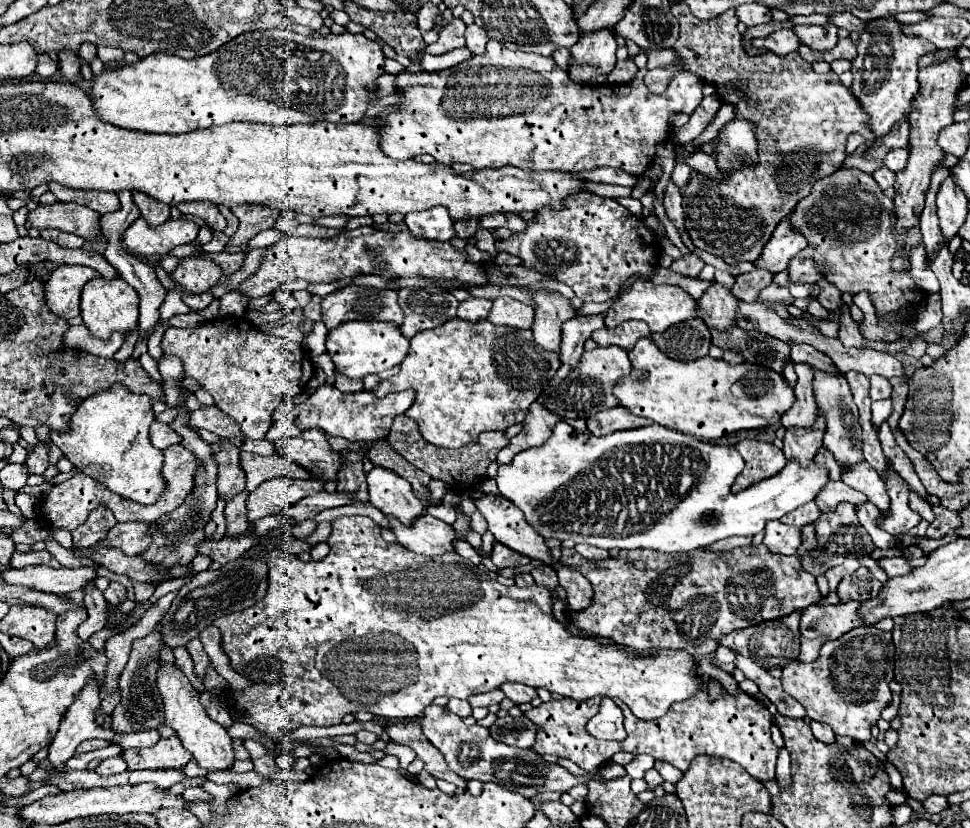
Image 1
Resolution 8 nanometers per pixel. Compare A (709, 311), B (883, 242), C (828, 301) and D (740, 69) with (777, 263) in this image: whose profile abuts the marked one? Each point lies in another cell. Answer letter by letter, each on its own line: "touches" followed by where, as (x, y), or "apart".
A: apart
B: touches (799, 230)
C: apart
D: touches (770, 238)

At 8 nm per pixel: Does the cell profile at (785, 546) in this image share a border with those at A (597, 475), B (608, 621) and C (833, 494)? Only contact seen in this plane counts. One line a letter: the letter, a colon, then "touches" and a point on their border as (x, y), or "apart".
A: touches (770, 520)
B: touches (777, 552)
C: apart

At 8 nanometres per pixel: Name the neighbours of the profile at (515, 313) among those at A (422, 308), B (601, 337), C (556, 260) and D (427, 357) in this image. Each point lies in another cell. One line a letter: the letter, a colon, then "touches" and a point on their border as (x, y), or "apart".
A: apart
B: apart
C: apart
D: touches (506, 325)

